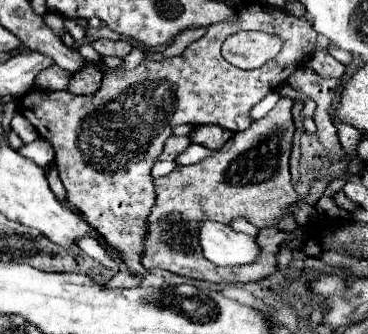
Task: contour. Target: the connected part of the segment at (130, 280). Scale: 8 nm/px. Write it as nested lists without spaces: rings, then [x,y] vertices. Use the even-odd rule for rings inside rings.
[[[122,267],[122,271],[110,281],[106,283],[106,289],[124,289],[124,287],[136,287],[144,281],[144,277],[138,277],[138,275],[132,275],[128,269]]]

